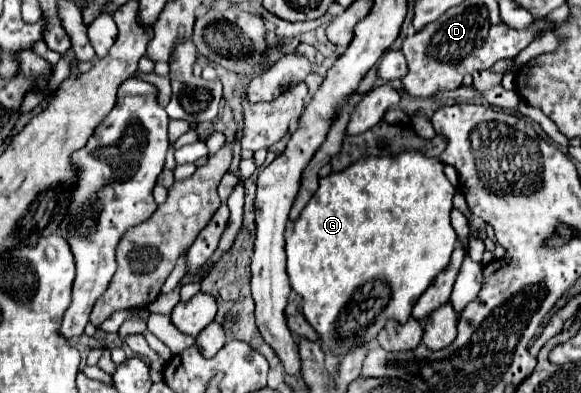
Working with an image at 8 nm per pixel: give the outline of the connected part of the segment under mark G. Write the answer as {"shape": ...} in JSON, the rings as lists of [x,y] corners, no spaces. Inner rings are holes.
{"shape":[[[405,151],[401,155],[381,155],[381,157],[363,157],[357,163],[349,165],[345,171],[331,173],[323,179],[319,179],[319,189],[309,199],[305,209],[299,213],[299,217],[291,223],[291,229],[285,235],[285,251],[287,251],[287,273],[291,281],[291,289],[303,297],[303,315],[309,321],[309,325],[317,331],[325,353],[331,353],[335,357],[343,357],[353,347],[369,345],[377,339],[377,333],[385,327],[387,319],[395,319],[397,323],[405,323],[405,319],[411,317],[411,309],[421,297],[421,293],[431,285],[431,281],[445,271],[449,265],[449,257],[457,245],[457,233],[451,227],[449,211],[453,207],[453,197],[459,191],[457,185],[453,185],[445,173],[445,163],[435,157],[425,157],[419,151]]]}

